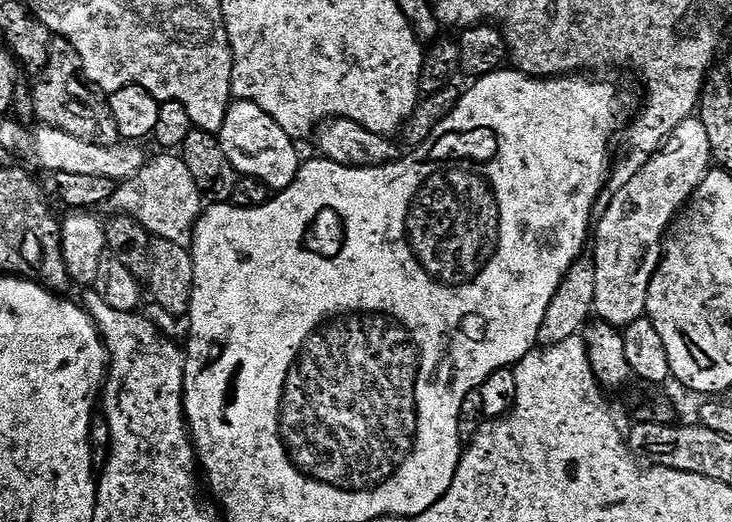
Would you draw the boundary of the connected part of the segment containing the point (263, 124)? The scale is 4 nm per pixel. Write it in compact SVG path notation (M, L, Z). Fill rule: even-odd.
M233 99L226 110L218 139L222 150L226 150L226 158L230 158L230 162L235 166L237 173L255 176L261 185L269 184L272 190L279 190L288 186L298 174L302 163L302 155L300 156L299 150L296 149L297 141L289 136L286 130L282 130L282 126L278 126L278 122L253 100Z

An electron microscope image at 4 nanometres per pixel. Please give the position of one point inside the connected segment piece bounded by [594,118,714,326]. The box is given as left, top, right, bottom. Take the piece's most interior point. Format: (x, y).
(629, 239)

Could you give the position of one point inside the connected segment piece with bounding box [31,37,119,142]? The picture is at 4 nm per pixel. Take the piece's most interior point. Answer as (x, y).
(60, 100)

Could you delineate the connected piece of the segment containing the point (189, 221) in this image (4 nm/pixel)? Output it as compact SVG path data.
M160 154L149 159L132 176L119 185L112 196L112 204L119 213L135 217L153 237L173 240L179 244L191 241L196 221L202 211L202 193L194 182L194 174L186 162L176 154Z

